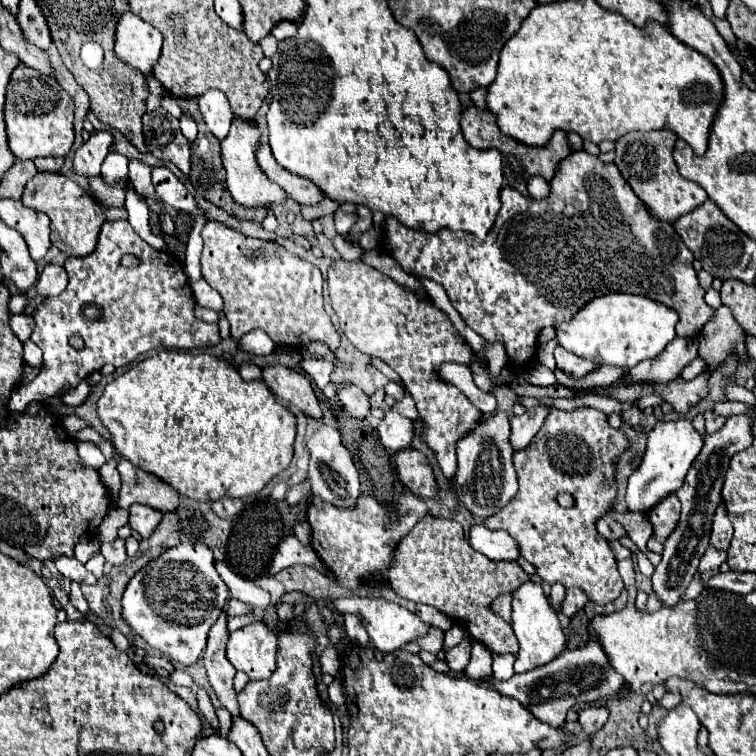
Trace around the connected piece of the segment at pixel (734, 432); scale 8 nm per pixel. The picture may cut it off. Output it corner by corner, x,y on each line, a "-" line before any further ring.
744,415
728,417
724,427
718,433
704,437
704,447
702,447
700,455
694,459
684,485
676,491
676,495
682,503
682,515
678,521
678,527
666,539
662,561
654,569
654,575
652,575
652,591
658,595
662,607
674,607
682,599
688,583
692,581
694,573
698,571
700,557
704,555
706,547
710,545
710,525
712,525
714,511
716,511
718,503
722,501
720,489
724,483
726,465
728,465
730,457
738,451
744,451
752,439
754,439
754,435
750,433
750,417
744,417

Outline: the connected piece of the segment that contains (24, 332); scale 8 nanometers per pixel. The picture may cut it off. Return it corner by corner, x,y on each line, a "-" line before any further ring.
12,315
10,325
12,325
16,337
20,337
20,341
24,343
26,339
30,339
30,335
32,335
32,331
36,327
36,321
30,315

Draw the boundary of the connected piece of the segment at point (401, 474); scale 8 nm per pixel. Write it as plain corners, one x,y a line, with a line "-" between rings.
412,447
402,449
394,455
394,463
398,479
408,491
418,497
436,497
436,481
432,469
420,451

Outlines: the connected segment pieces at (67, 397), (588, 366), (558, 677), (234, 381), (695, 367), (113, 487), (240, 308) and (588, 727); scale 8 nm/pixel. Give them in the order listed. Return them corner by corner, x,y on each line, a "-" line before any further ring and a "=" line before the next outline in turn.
82,381
76,389
66,389
64,395
62,395
62,401
64,401
66,405
78,407
78,405
82,405
82,403
86,401
88,393
90,393
90,385
88,385
88,381
=
556,347
554,349
554,357
556,357
556,367
568,375
572,375
574,379
582,379
584,375
588,375
590,371
596,371
600,365
582,357
576,357
574,353
566,351
564,347
=
594,637
584,647
562,651
554,661
550,661
544,667
538,667
534,671
526,671
522,675
514,675
508,681
498,681
492,675
486,677
486,683
508,697
518,699
534,717
538,717
542,723
548,723
552,727
560,727
566,721
566,713
572,705
578,703
592,703
610,695
616,695
624,683
624,679
612,669
608,655
600,641
=
162,351
150,359
140,361
138,365
130,367
126,373
118,375
114,381
110,381
104,387
104,395
98,399
98,417
102,421
102,425
110,431
112,435
112,445
118,449
118,453
128,459
134,467
144,469
152,475
156,475
158,479
162,479
164,483
168,483
172,489
176,489
180,495
196,499
196,501
216,501
218,497
230,495
230,497
248,497
248,495
256,495
262,491
262,487
276,477
278,473
282,473
284,469
288,469
290,461
292,461
292,451
294,451
294,437
296,437
296,417
274,399
272,391
262,383
262,381
244,381
236,367
232,367
228,361
212,357
208,353
198,353
198,355
190,355
190,353
178,353
178,351
=
696,357
694,361
690,361
690,365
686,365
686,369
682,369
680,377
682,377
682,379
686,379
686,381
690,381
690,379
698,377
704,369
706,369
706,365
700,361
700,357
=
110,461
110,463
106,463
106,465
100,469
102,483
108,487
108,493
110,493
112,497
116,497
118,491
120,491
120,475
118,475
116,463
118,463
118,461
=
208,221
202,231
204,249
200,257
202,279
224,299
224,313
230,321
232,337
238,339
252,329
262,329
270,339
288,349
302,349
312,341
322,341
330,351
340,345
340,335
324,311
320,270
281,246
281,259
254,256
254,239
218,221
=
586,707
580,711
580,719
578,723
582,725
582,729
592,737
604,723
608,721
608,709
606,707

